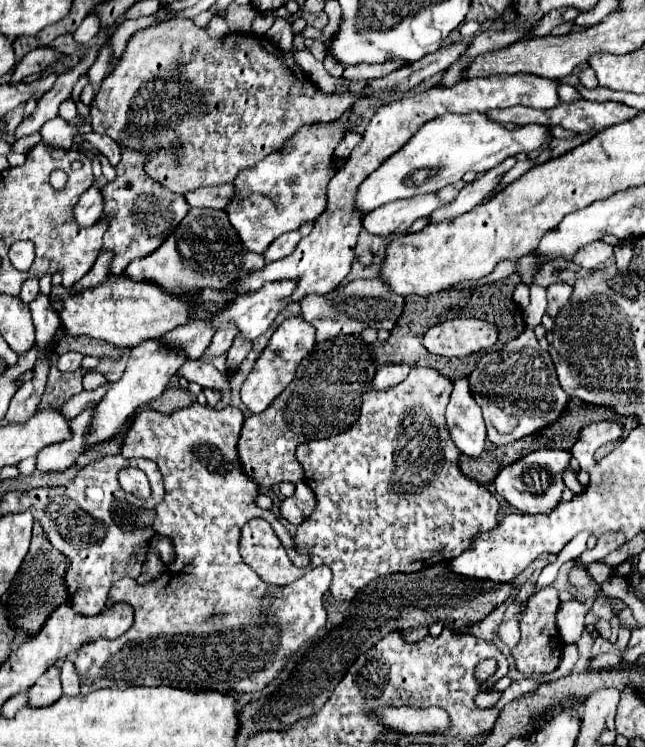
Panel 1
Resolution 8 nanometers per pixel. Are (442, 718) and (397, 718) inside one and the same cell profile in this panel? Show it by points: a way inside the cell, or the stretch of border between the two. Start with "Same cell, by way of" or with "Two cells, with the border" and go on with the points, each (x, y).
Same cell, by way of (420, 718)

